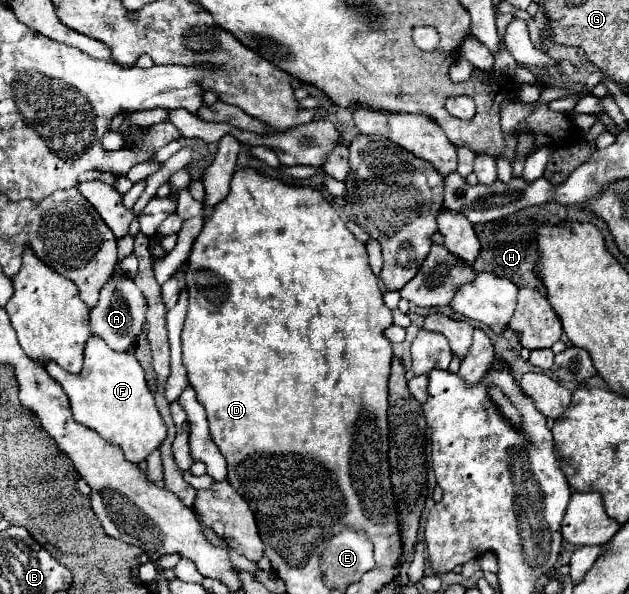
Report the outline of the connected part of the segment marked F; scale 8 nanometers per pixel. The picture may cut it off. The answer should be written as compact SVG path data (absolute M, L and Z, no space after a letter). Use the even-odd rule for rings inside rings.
M92 336L86 344L84 368L80 374L70 374L52 362L46 364L46 372L64 388L74 420L98 432L104 440L118 444L132 464L146 460L146 456L164 442L166 424L158 414L144 370L132 354L114 352L104 344L104 340Z

